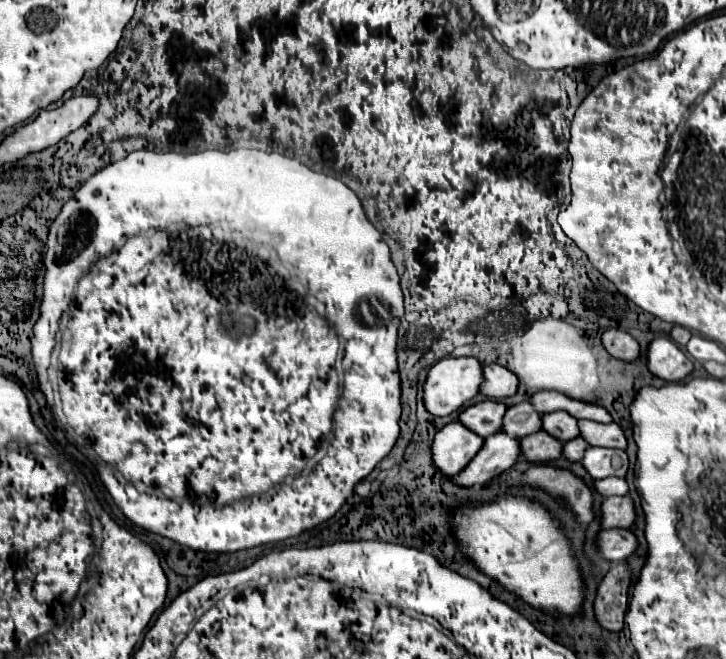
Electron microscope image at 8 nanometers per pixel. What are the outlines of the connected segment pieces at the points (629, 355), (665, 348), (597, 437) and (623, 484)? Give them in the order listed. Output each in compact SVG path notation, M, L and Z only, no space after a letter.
M615 328L603 332L603 346L613 358L619 358L625 362L635 362L641 354L639 342L631 334Z
M657 338L649 344L647 368L667 382L679 382L693 372L693 362L683 354L675 342L667 338Z
M579 420L581 436L591 444L591 446L605 446L605 448L627 448L627 438L623 434L623 428L617 422L589 422L589 420Z
M603 478L595 480L595 488L603 496L623 496L629 492L627 480L625 478Z

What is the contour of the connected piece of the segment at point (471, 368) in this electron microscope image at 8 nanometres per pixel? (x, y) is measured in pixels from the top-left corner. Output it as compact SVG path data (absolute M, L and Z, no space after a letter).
M473 356L443 358L427 374L427 382L423 386L423 400L433 416L449 416L457 412L465 402L475 398L481 390L481 384L483 384L483 364L477 358Z

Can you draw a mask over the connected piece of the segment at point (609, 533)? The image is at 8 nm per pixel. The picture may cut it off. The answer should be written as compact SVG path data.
M611 528L599 532L599 550L611 562L629 558L631 554L635 554L637 546L639 540L629 528Z

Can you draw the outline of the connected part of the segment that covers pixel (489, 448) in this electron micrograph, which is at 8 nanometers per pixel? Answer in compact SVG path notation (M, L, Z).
M495 432L491 438L485 438L479 454L457 474L453 480L461 486L483 484L497 474L515 466L521 456L521 444L517 438L509 438L507 432Z

